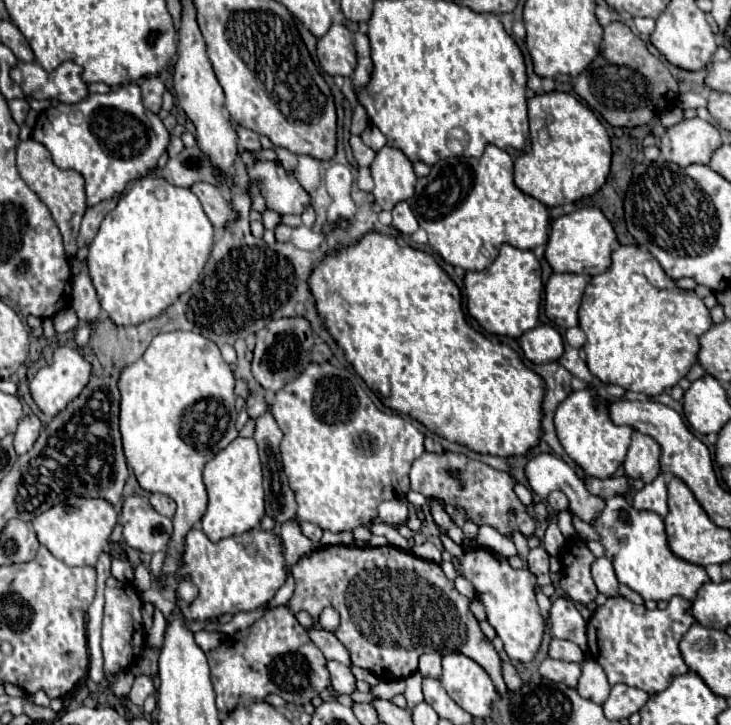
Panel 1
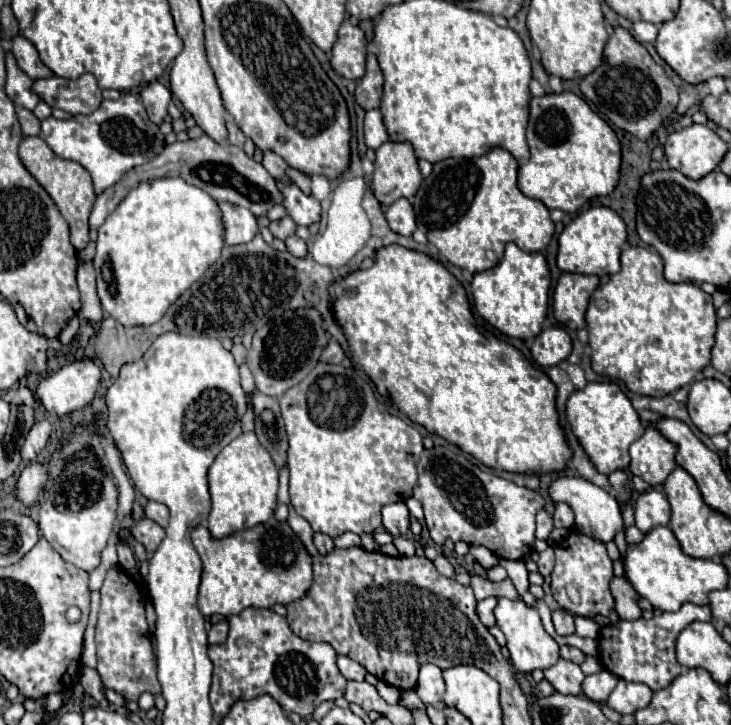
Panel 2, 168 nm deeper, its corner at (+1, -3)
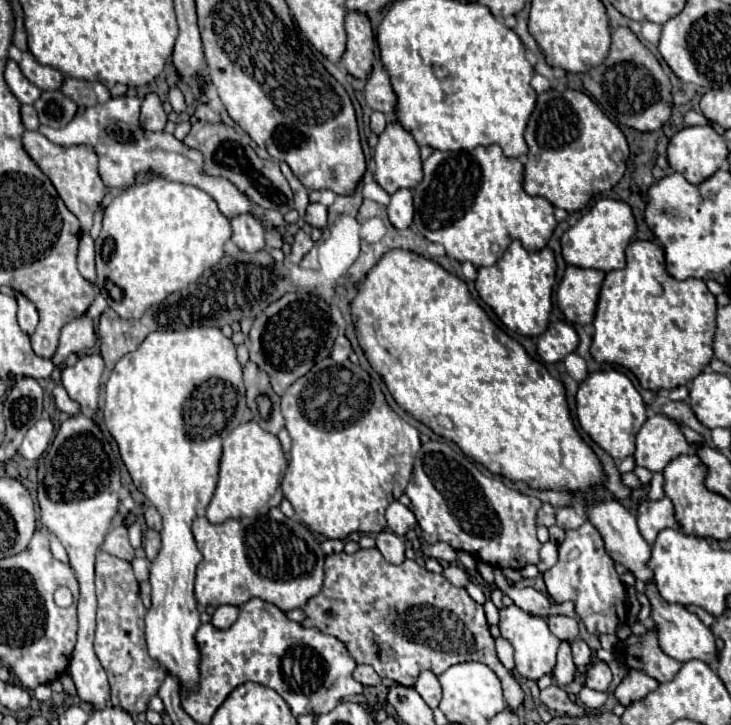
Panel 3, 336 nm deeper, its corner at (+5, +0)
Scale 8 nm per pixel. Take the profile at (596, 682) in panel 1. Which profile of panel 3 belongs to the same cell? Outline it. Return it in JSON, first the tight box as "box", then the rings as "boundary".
{"box":[585,661,611,691],"boundary":[[[595,661],[593,667],[587,671],[587,681],[585,685],[589,689],[595,689],[595,691],[607,691],[611,683],[611,669],[605,661]]]}

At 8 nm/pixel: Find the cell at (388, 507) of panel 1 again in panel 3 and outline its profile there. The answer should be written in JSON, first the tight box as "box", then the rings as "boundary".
{"box":[387,501,417,537],"boundary":[[[393,501],[389,507],[387,507],[387,525],[393,533],[397,533],[399,537],[403,537],[409,529],[415,529],[417,527],[417,519],[413,515],[413,511],[409,507],[405,507],[403,503],[399,501]]]}

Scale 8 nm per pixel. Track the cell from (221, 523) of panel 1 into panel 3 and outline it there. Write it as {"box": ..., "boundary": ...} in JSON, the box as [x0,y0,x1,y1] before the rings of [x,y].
{"box":[207,421,287,523],"boundary":[[[247,421],[237,425],[223,439],[221,471],[215,495],[207,507],[207,519],[211,523],[223,523],[225,519],[257,517],[265,515],[269,509],[277,507],[283,499],[281,479],[287,469],[287,457],[273,433],[265,433],[257,421]]]}

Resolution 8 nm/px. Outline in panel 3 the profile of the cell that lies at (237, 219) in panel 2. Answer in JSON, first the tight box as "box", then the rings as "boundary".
{"box":[231,215,265,253],"boundary":[[[239,215],[231,219],[233,227],[233,243],[247,253],[257,253],[257,249],[265,249],[265,229],[253,215]]]}

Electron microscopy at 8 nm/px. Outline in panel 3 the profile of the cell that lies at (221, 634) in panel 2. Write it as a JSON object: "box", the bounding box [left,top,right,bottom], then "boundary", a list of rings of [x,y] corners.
{"box":[211,605,239,629],"boundary":[[[221,605],[221,607],[215,609],[211,623],[217,629],[229,629],[237,621],[237,617],[239,617],[239,607],[235,607],[235,605]]]}

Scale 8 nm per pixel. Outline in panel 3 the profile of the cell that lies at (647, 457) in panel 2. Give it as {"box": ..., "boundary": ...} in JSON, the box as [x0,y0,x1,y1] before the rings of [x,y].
{"box":[635,415,689,473],"boundary":[[[651,415],[637,433],[635,461],[653,473],[663,471],[669,461],[689,451],[681,425],[667,415]]]}

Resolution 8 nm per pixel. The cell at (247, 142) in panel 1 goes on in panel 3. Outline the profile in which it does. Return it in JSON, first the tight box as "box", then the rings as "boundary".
{"box":[281,163,309,217],"boundary":[[[281,163],[281,171],[283,171],[283,175],[287,177],[287,181],[289,181],[289,185],[291,185],[293,193],[295,193],[295,209],[297,209],[299,215],[303,217],[303,215],[305,215],[305,209],[307,209],[307,205],[309,205],[309,191],[301,185],[301,181],[291,173],[291,169],[289,169],[285,163]]]}

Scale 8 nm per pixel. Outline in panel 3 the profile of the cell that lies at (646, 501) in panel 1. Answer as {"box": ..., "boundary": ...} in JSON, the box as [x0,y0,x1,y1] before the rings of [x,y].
{"box":[637,497,679,545],"boundary":[[[667,497],[661,501],[641,503],[637,525],[639,525],[643,539],[649,545],[653,545],[653,541],[657,539],[657,533],[661,529],[667,529],[667,527],[679,529],[679,523],[675,521],[675,513],[673,513],[673,503]]]}

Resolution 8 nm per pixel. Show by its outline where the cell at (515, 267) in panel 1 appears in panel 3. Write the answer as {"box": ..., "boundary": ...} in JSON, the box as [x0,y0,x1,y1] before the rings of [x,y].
{"box":[475,241,555,337],"boundary":[[[513,241],[511,247],[505,251],[503,259],[499,259],[491,267],[481,267],[475,287],[481,299],[495,311],[501,323],[521,335],[539,337],[547,325],[553,307],[553,285],[555,285],[555,255],[549,247],[531,253],[523,249],[519,241]]]}

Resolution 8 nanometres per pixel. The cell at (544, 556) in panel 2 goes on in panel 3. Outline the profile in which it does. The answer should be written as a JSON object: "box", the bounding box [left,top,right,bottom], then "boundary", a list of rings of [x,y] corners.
{"box":[537,541,559,573],"boundary":[[[547,541],[547,543],[541,547],[541,561],[537,563],[537,569],[539,569],[541,573],[545,573],[547,569],[551,569],[551,567],[557,563],[557,559],[559,559],[557,545],[551,543],[551,541]]]}

